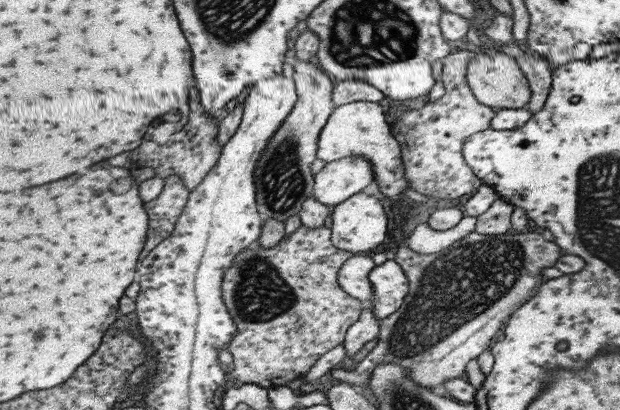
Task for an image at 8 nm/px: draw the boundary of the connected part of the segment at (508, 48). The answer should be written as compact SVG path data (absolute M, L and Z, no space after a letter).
M508 42L497 47L502 53L508 54L515 59L517 66L523 71L531 96L526 107L532 115L535 111L542 109L543 102L551 90L551 73L548 60L535 55L523 46L518 46L515 42Z

